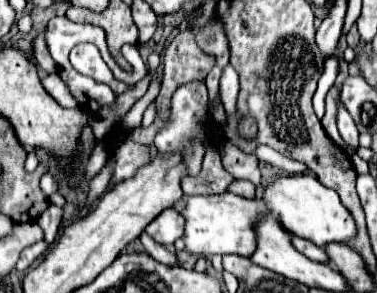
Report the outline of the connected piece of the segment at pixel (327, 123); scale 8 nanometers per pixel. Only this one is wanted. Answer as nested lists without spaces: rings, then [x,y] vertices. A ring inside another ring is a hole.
[[[332,87],[330,93],[326,95],[326,115],[322,119],[322,127],[334,139],[334,143],[344,145],[344,141],[340,139],[340,133],[336,129],[336,87]]]

